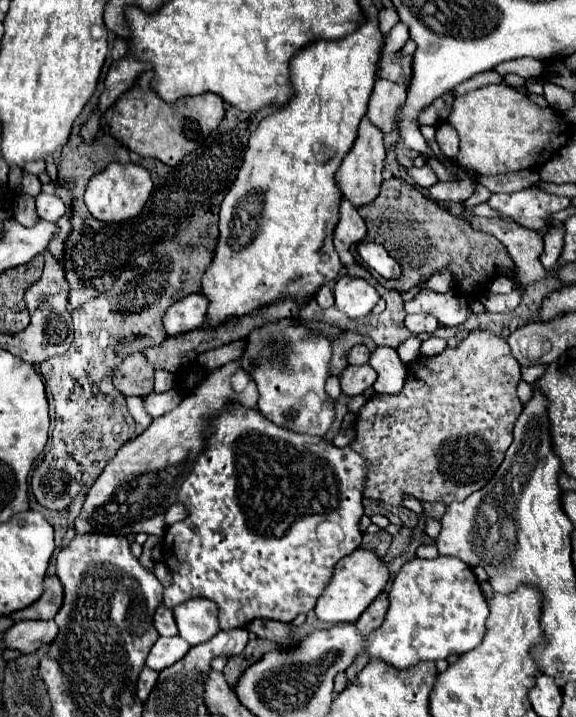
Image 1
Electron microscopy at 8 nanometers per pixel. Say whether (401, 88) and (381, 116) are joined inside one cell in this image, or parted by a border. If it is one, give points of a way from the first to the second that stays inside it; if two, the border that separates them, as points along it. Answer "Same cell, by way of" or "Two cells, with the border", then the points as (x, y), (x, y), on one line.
Same cell, by way of (392, 104)

